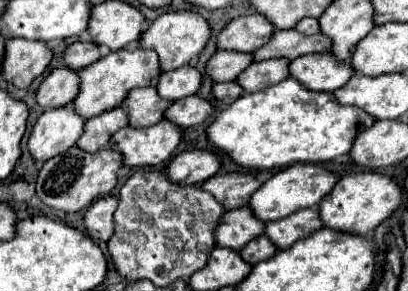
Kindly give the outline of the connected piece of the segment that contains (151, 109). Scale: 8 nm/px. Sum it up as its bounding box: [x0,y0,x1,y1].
[125,88,165,126]

